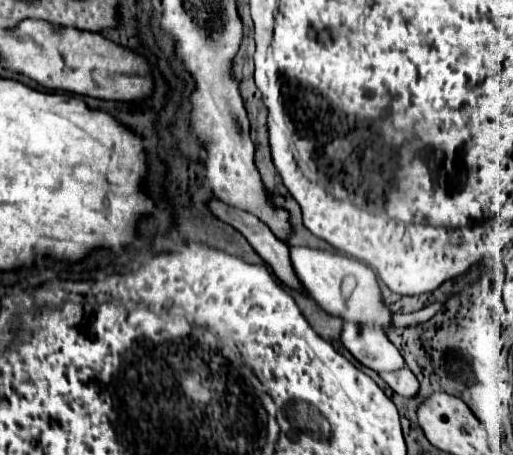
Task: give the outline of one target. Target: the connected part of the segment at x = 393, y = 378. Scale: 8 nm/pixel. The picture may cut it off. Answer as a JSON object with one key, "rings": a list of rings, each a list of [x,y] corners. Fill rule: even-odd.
{"rings":[[[403,366],[395,372],[379,372],[379,376],[401,396],[415,396],[419,390],[419,382],[407,366]]]}

